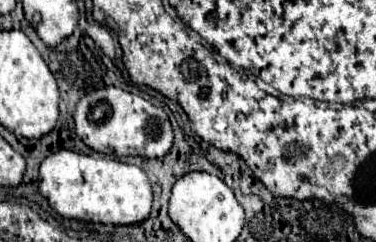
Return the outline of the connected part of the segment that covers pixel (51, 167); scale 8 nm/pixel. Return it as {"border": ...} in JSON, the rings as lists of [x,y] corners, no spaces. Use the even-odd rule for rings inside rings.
{"border":[[[68,149],[48,155],[42,161],[38,175],[38,191],[62,217],[104,225],[142,223],[150,217],[152,207],[152,187],[140,167],[120,163],[116,159],[74,153]]]}

